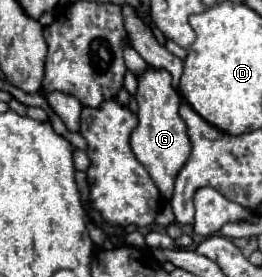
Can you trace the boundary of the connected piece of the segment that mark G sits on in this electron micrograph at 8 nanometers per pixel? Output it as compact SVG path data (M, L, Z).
M149 68L137 80L139 80L139 88L137 88L135 98L139 104L139 112L137 112L139 124L131 134L131 148L133 148L135 158L147 168L151 180L155 182L155 186L161 192L161 196L165 200L171 200L175 178L191 154L187 126L179 116L181 98L171 86L171 74L167 74L165 70Z

